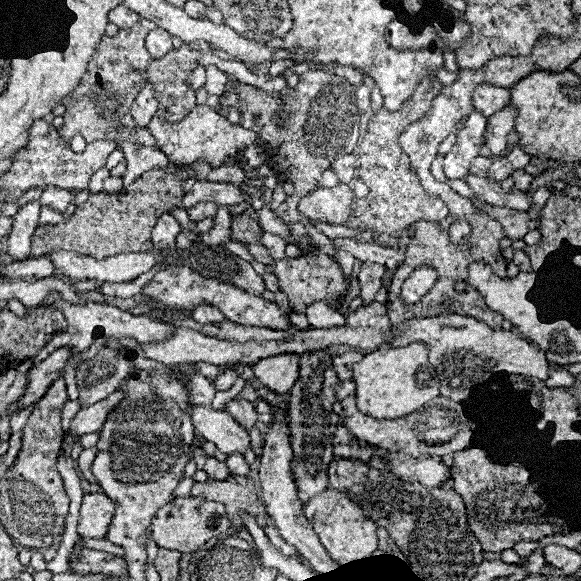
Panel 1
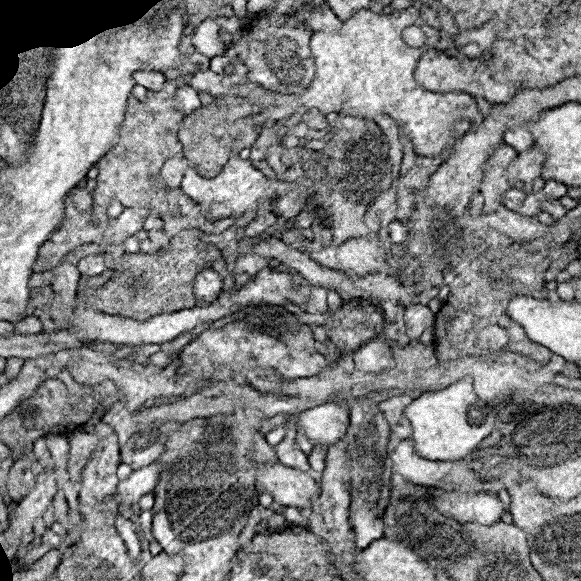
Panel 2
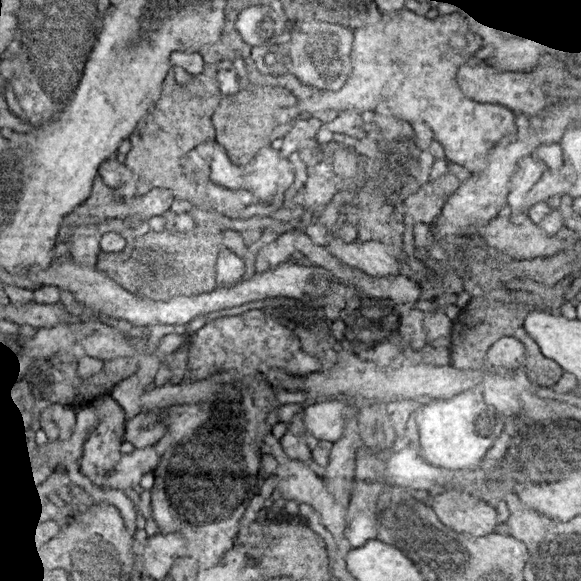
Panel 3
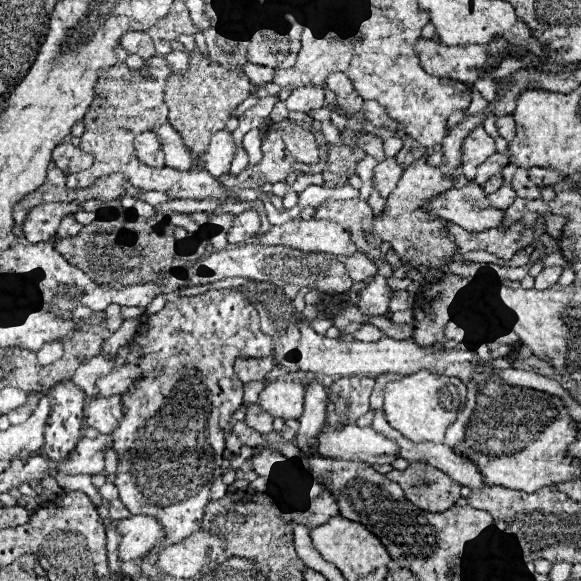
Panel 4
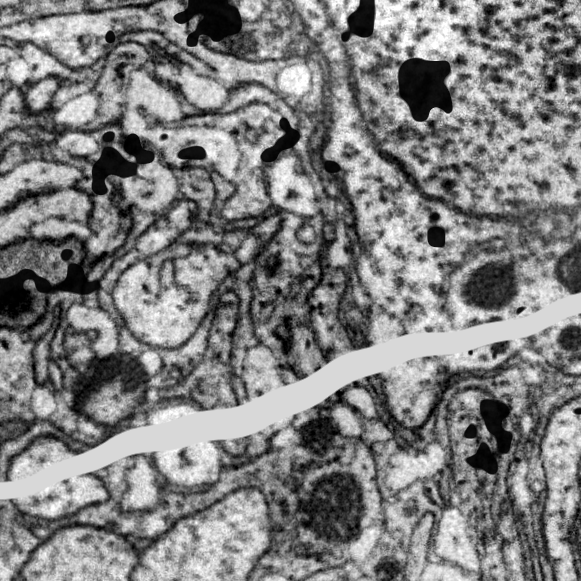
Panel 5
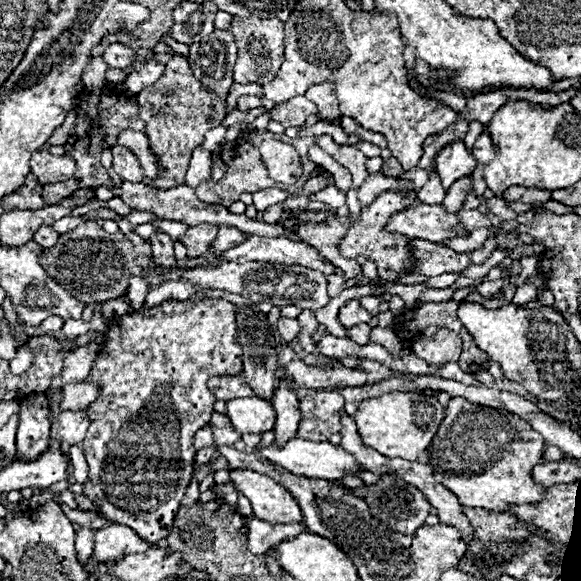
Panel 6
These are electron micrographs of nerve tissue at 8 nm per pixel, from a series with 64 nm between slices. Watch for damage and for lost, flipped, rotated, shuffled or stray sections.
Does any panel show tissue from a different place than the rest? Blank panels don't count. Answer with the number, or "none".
5

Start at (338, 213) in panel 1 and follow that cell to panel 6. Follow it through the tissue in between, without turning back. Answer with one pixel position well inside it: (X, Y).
(270, 250)

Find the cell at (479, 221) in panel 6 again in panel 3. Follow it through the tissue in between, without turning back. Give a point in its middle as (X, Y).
(553, 223)

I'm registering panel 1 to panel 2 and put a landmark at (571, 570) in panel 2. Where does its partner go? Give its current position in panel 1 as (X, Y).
(509, 538)

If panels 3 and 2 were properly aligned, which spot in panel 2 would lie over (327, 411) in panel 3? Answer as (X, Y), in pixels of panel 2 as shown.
(319, 415)

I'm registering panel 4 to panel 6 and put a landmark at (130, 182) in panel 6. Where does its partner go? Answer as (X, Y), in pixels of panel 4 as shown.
(152, 171)

